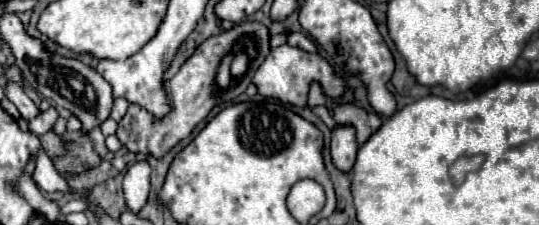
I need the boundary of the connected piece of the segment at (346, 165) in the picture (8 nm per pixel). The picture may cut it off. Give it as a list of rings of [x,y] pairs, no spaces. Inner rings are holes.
[[[337,128],[331,138],[331,158],[339,172],[351,172],[357,156],[357,140],[353,128]]]

